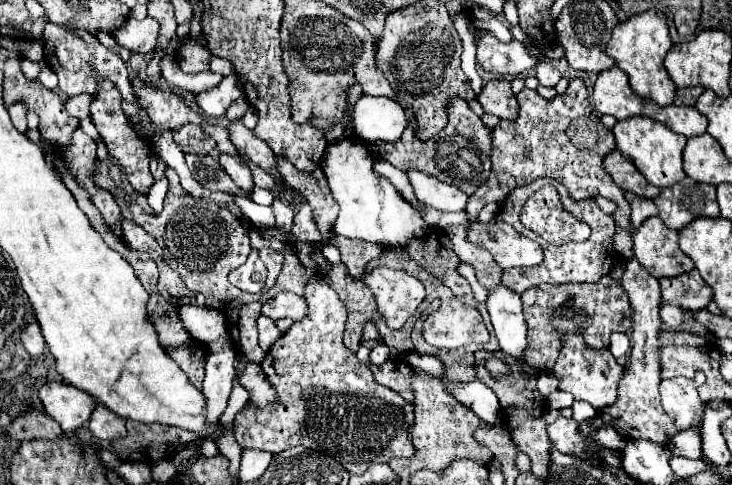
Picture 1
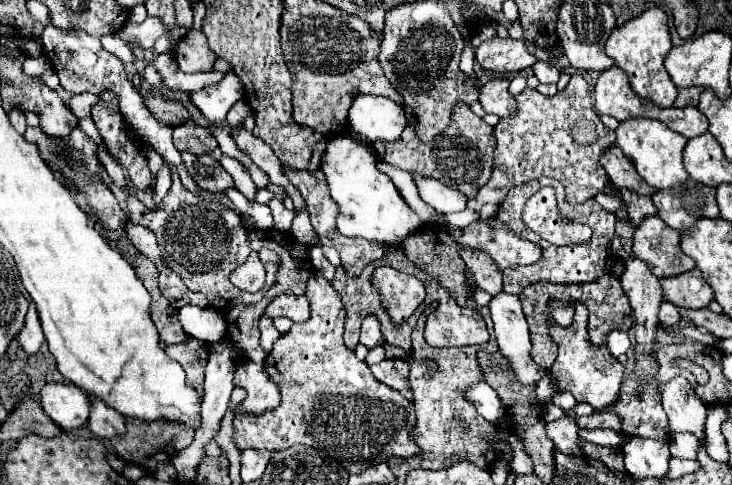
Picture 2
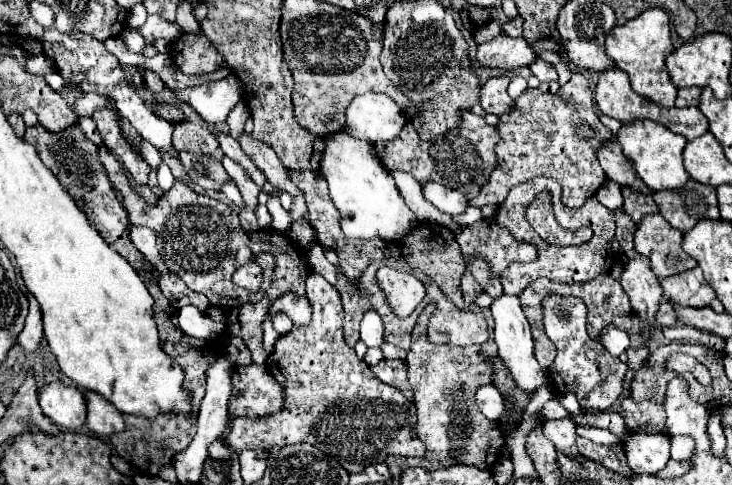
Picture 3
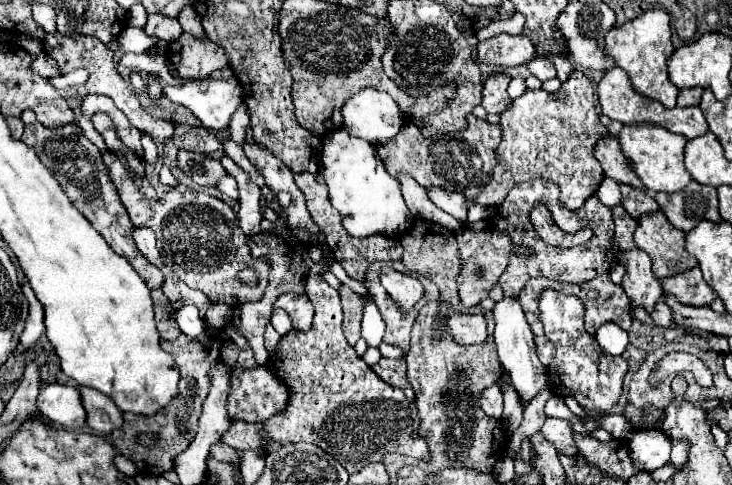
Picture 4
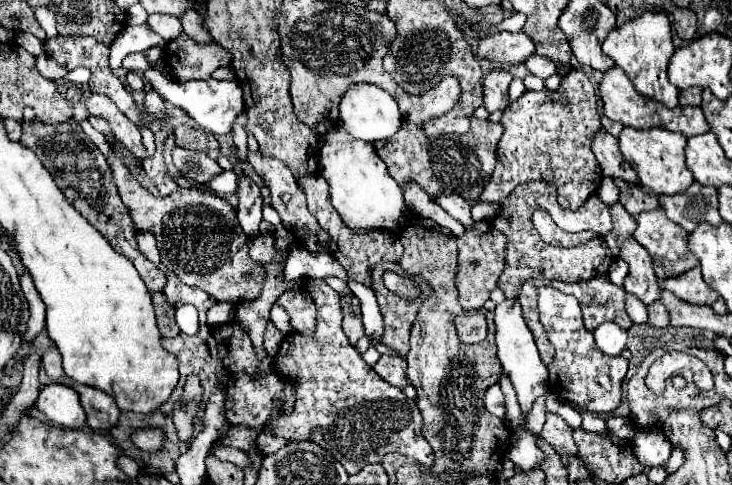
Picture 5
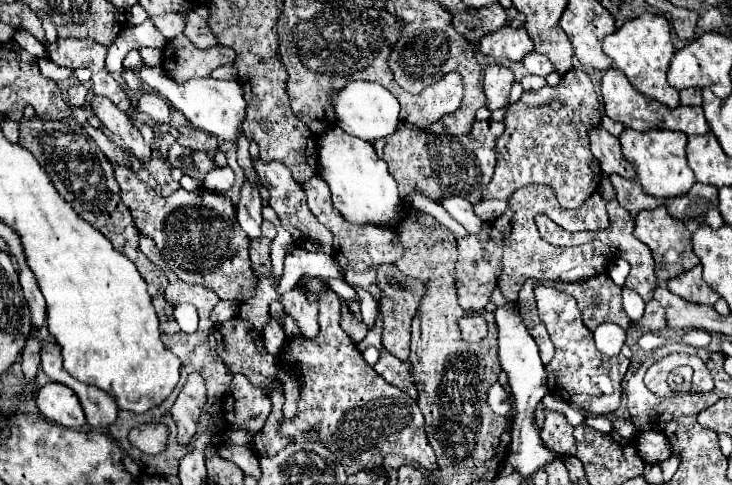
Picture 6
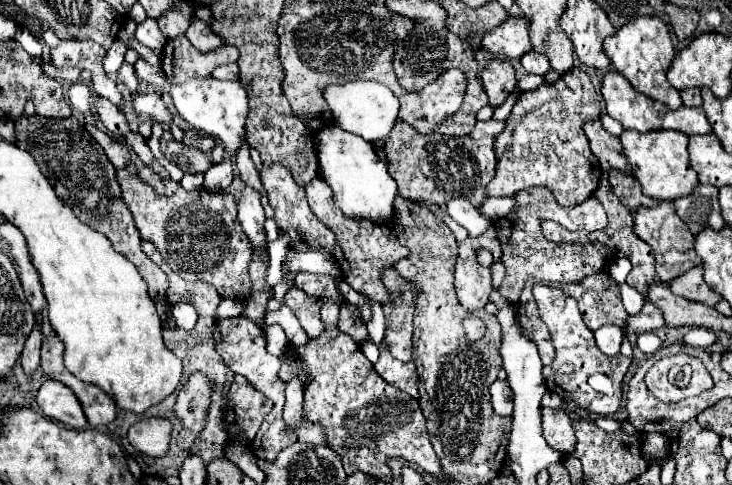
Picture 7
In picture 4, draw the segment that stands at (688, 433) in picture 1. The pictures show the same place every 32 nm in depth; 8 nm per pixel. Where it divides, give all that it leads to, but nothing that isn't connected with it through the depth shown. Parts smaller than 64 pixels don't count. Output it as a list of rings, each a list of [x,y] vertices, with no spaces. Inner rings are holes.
[[[672,440],[672,458],[670,458],[670,462],[682,466],[688,460],[688,448],[690,448],[688,440]]]

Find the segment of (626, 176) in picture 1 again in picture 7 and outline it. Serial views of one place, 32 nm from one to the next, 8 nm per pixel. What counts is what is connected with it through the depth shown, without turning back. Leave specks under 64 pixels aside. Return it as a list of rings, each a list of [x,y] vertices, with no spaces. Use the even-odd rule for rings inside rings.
[[[598,120],[592,122],[592,124],[586,122],[584,132],[586,132],[588,140],[590,140],[590,150],[598,158],[604,172],[618,170],[622,174],[632,174],[630,164],[628,164],[628,160],[626,160],[626,156],[622,152],[620,138],[606,132]]]

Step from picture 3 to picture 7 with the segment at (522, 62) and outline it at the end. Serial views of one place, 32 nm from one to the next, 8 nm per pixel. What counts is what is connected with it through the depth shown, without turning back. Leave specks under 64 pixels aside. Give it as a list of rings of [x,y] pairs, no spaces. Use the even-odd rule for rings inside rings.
[[[508,18],[502,26],[484,34],[482,50],[492,52],[498,58],[520,58],[532,50],[532,42],[528,38],[528,20]]]

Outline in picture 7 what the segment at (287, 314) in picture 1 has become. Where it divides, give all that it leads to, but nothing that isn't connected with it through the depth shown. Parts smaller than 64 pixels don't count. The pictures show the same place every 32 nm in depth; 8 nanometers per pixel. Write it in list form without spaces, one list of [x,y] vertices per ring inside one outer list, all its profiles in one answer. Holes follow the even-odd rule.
[[[290,288],[284,296],[284,304],[292,308],[294,316],[300,320],[308,338],[316,338],[322,334],[324,326],[320,322],[320,300],[316,296],[308,296],[300,288]]]

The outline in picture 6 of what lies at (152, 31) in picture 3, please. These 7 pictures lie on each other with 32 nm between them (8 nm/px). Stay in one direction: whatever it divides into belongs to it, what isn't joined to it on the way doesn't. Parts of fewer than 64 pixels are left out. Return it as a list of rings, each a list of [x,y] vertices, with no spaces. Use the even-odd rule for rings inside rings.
[[[162,14],[162,16],[152,16],[150,18],[156,26],[156,30],[166,38],[172,40],[184,30],[184,14]]]

